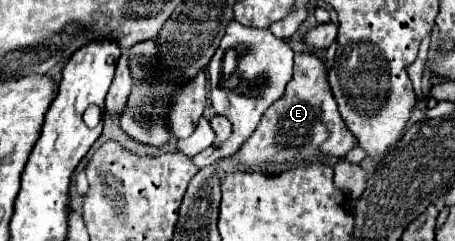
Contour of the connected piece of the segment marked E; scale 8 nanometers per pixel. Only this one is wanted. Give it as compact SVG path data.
M300 53L294 57L294 77L288 83L282 99L278 99L262 117L252 137L240 147L234 159L244 169L258 169L266 161L296 165L298 161L310 161L318 155L332 155L342 159L354 145L354 135L344 125L338 105L332 97L324 61L312 53Z

